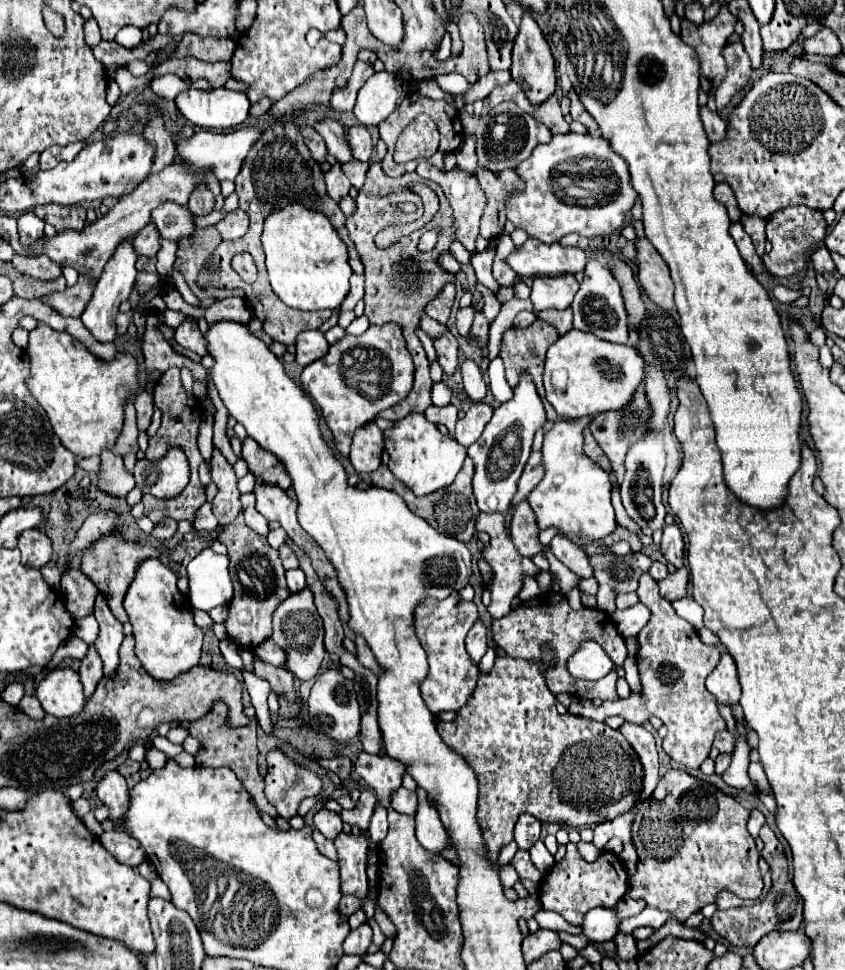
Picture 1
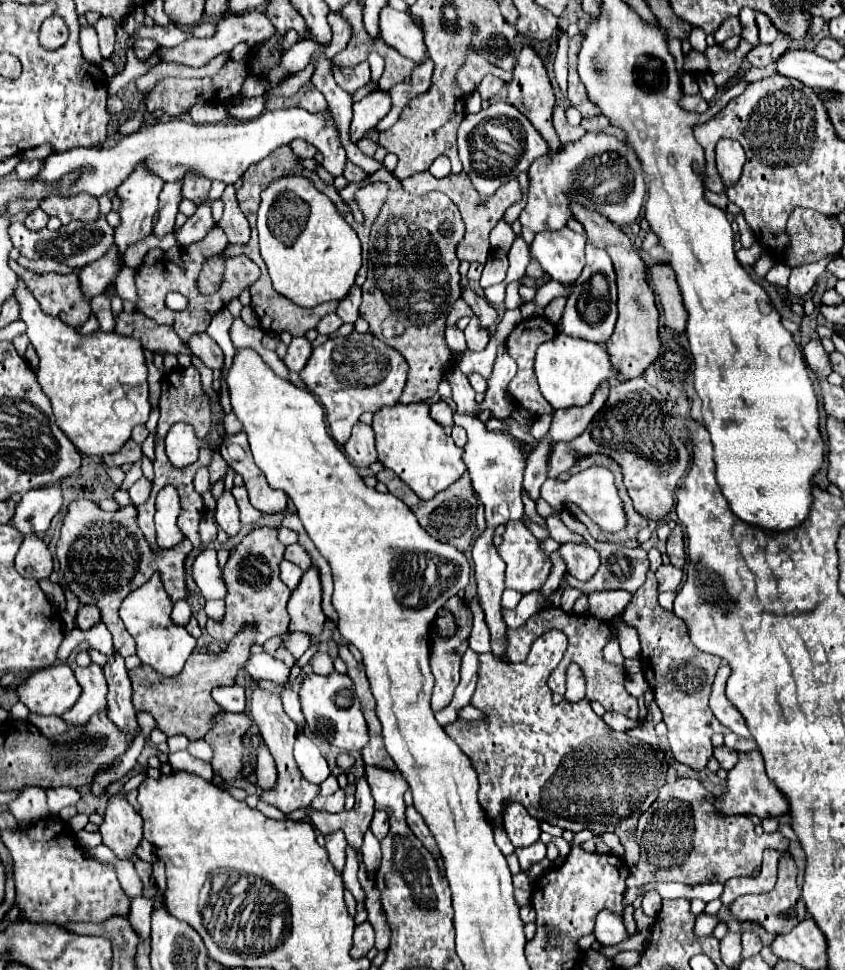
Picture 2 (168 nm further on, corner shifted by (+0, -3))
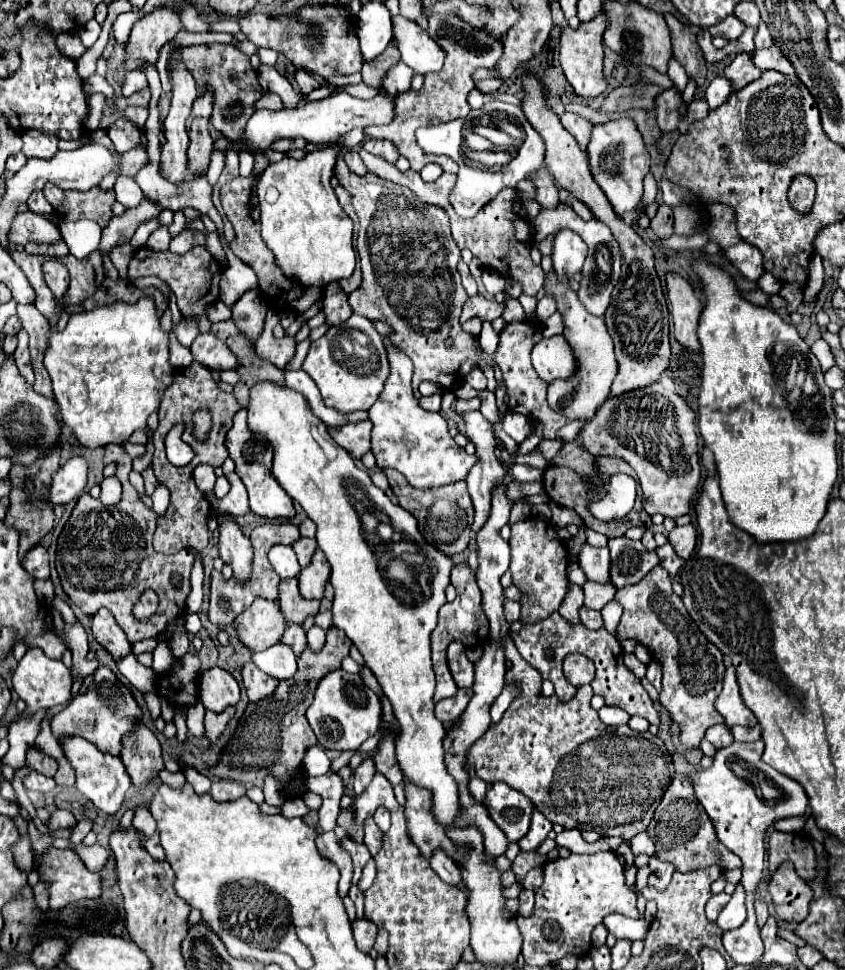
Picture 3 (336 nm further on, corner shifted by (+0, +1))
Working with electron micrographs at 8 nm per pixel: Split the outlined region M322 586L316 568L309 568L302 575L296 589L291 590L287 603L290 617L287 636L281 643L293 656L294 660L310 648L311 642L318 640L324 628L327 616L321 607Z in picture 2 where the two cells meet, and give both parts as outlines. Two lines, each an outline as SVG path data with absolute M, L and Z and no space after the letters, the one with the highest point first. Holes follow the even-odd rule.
M309 568L302 575L296 589L291 590L287 603L290 617L287 634L306 634L312 642L318 640L327 616L321 607L322 586L316 568Z
M287 634L281 646L290 652L294 660L298 661L299 658L302 658L302 654L310 648L311 642L311 638L306 634Z

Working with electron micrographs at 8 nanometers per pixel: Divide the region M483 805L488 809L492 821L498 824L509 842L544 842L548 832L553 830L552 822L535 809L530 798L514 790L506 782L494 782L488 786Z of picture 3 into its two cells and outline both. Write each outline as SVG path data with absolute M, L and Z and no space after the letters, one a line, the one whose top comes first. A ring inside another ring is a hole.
M506 782L490 784L483 805L509 842L518 843L530 829L534 804L530 798L508 786Z
M534 809L530 829L518 842L544 842L545 838L548 837L548 832L553 830L552 826L552 822L550 822L542 812Z

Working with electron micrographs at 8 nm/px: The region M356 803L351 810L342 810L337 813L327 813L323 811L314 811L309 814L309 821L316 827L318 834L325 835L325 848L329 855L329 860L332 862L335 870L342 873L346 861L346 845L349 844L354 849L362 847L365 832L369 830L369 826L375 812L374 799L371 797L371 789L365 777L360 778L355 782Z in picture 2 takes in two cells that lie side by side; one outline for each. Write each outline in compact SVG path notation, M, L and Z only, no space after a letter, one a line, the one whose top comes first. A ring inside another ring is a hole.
M365 777L355 782L356 803L351 810L342 810L337 813L314 811L309 814L309 821L316 827L320 835L330 834L333 831L344 832L347 844L354 849L362 847L365 832L375 812L374 799L371 797L371 789Z
M341 830L325 835L325 848L329 855L329 860L339 873L342 873L345 867L346 845L347 840L344 832L341 832Z

